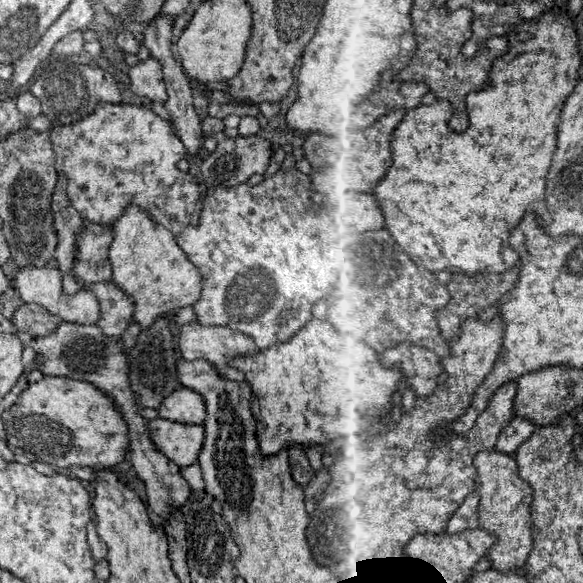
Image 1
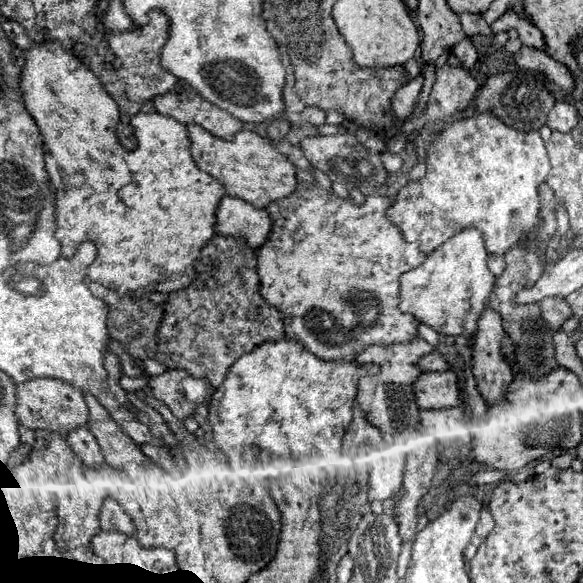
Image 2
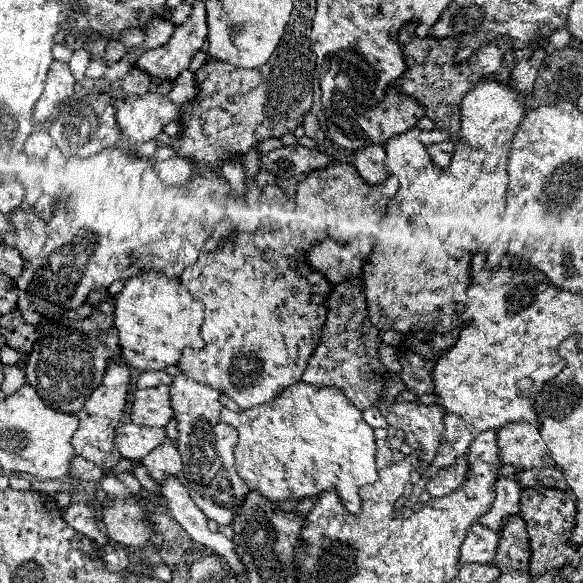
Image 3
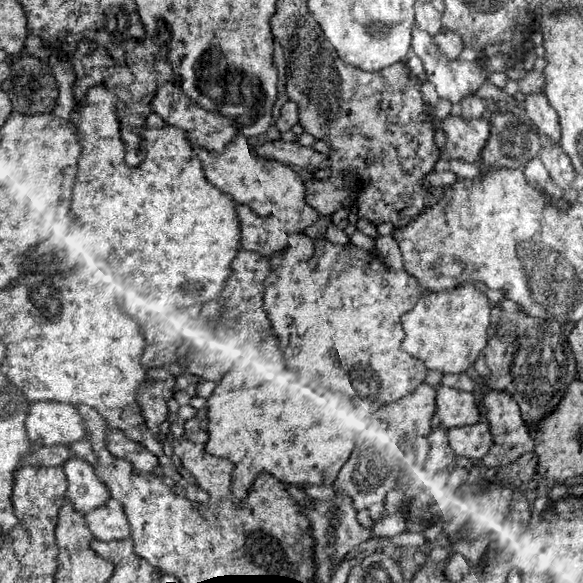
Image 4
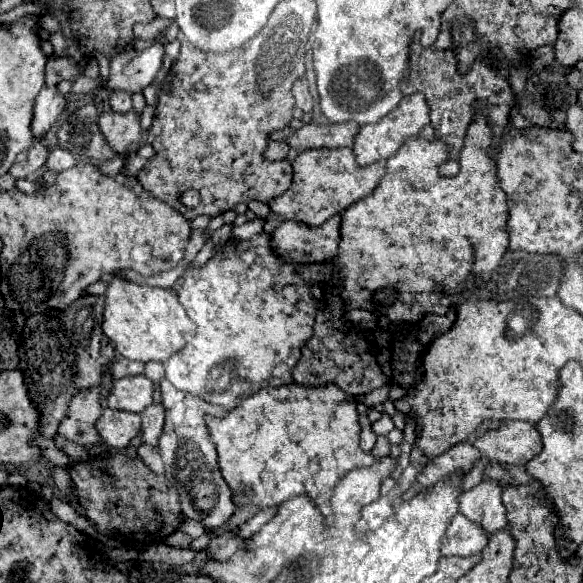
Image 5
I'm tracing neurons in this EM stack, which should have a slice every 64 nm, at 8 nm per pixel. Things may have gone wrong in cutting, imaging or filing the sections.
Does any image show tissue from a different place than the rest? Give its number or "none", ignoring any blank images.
none

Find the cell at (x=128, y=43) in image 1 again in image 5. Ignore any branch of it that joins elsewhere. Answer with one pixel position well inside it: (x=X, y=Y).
(x=120, y=103)

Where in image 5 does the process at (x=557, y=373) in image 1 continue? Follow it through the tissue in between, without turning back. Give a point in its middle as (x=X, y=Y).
(x=515, y=444)

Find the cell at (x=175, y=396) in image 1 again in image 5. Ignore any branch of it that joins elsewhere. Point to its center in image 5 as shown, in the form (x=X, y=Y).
(x=135, y=394)

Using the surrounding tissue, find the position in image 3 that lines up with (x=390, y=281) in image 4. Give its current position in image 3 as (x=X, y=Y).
(x=212, y=272)

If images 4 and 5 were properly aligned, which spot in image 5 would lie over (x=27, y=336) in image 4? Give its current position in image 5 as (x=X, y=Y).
(x=545, y=350)

